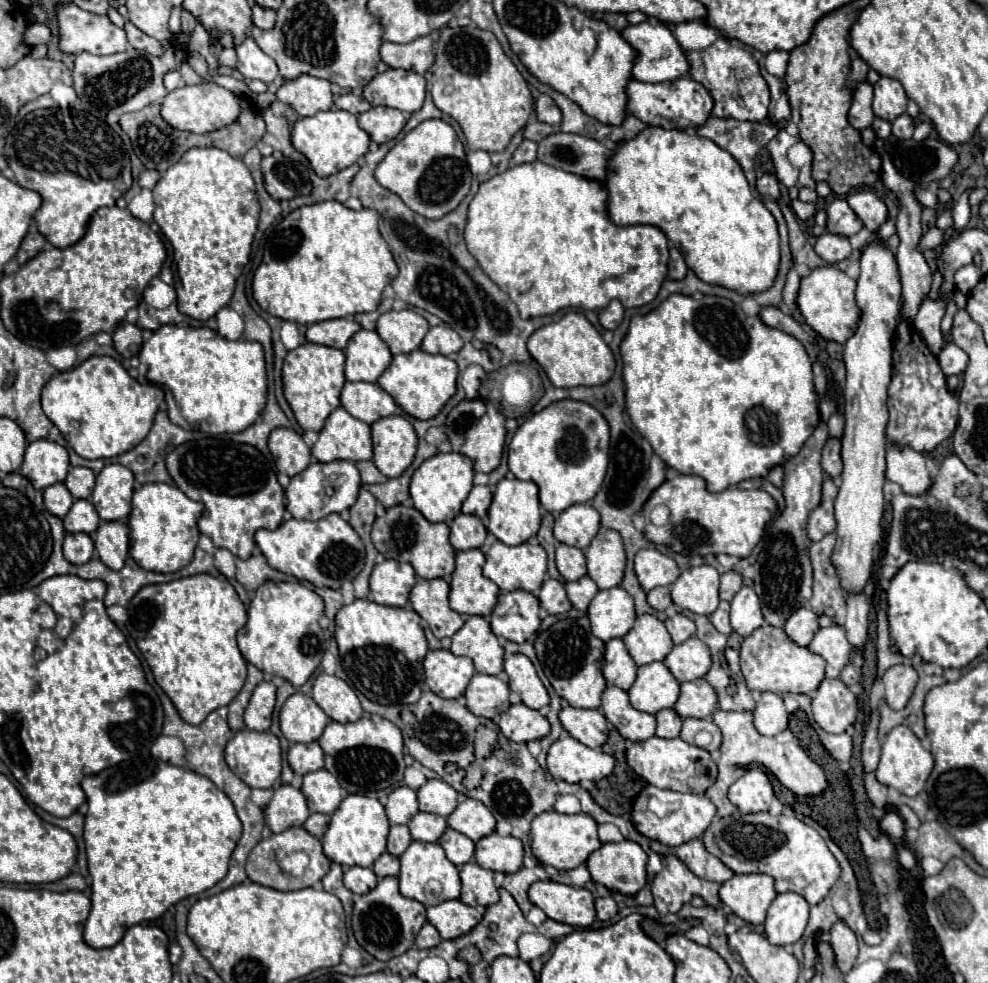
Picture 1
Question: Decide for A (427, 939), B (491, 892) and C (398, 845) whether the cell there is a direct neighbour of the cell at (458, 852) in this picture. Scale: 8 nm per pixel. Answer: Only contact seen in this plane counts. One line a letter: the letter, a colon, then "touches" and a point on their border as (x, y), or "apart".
A: apart
B: touches (466, 862)
C: apart

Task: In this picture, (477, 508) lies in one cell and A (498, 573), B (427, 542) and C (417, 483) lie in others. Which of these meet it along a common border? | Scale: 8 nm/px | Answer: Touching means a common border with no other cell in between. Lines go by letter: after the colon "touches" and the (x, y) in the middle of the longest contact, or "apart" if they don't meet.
A: apart
B: apart
C: touches (466, 498)

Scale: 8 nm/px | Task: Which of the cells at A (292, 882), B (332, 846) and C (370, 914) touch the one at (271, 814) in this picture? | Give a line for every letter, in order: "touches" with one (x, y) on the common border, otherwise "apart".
A: touches (287, 828)
B: apart
C: apart

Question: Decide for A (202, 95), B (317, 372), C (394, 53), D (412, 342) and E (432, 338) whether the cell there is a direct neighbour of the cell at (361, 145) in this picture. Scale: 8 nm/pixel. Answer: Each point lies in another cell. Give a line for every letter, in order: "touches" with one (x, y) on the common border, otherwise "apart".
A: apart
B: apart
C: apart
D: apart
E: apart

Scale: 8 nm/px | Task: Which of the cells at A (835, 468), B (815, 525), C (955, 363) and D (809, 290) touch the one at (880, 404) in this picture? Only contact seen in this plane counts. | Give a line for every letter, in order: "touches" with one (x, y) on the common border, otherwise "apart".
A: touches (840, 457)
B: touches (834, 510)
C: apart
D: touches (858, 308)

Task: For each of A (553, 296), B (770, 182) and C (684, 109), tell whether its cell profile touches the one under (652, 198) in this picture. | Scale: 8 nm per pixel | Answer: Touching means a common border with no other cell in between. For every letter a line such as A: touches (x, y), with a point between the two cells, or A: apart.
A: touches (631, 224)
B: touches (756, 193)
C: touches (671, 128)

